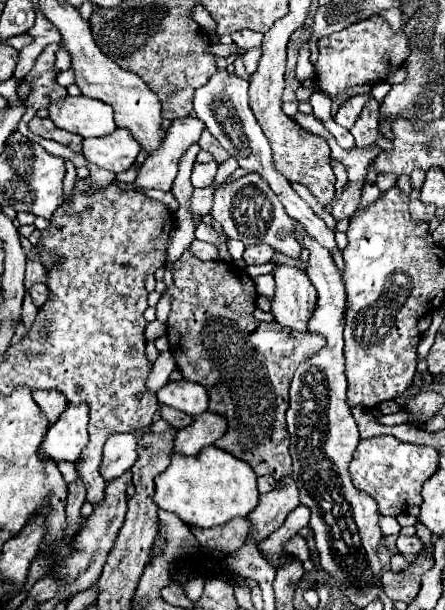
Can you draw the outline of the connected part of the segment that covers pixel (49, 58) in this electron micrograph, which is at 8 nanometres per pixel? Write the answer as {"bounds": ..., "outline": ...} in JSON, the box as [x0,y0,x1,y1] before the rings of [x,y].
{"bounds":[23,44,67,110],"outline":[[[47,44],[47,48],[43,48],[29,74],[23,78],[31,88],[29,96],[23,100],[27,108],[35,108],[35,110],[49,108],[53,100],[67,96],[67,88],[57,84],[57,74],[55,74],[57,50],[59,44]]]}

